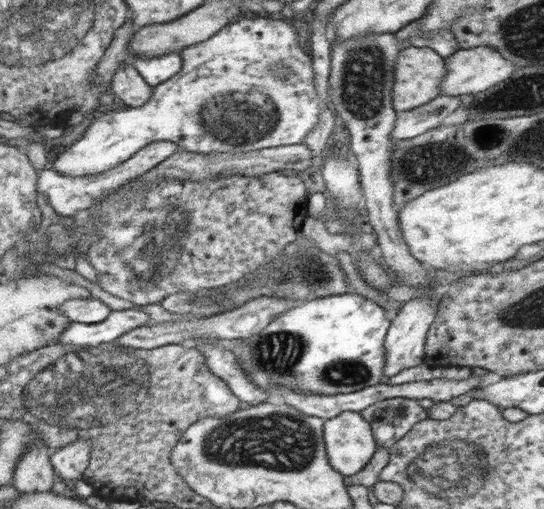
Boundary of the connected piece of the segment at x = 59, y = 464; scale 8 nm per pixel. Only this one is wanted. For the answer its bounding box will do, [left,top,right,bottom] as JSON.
[53,440,94,482]

